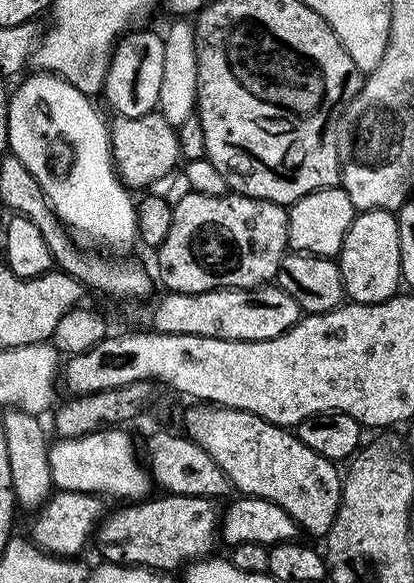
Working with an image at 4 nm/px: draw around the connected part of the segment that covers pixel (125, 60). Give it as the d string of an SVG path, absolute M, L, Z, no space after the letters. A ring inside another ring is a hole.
M131 31L121 34L111 48L102 92L103 98L108 98L109 105L120 117L142 117L159 108L162 69L166 66L163 38L152 31Z

